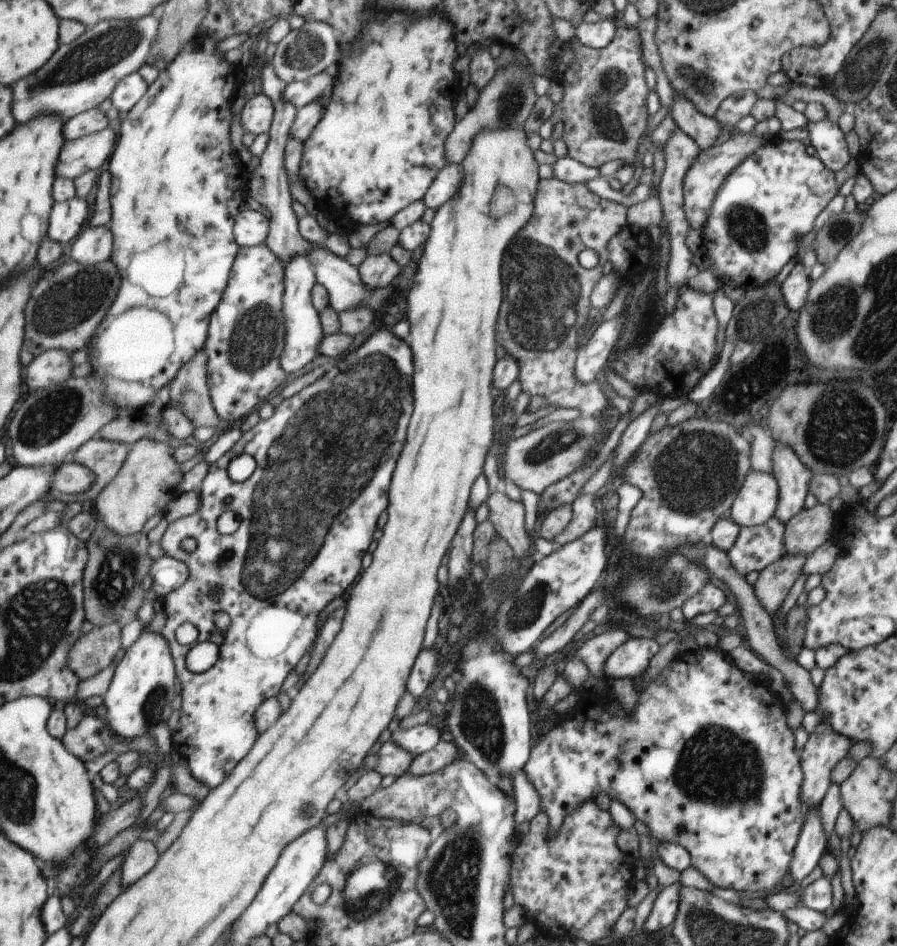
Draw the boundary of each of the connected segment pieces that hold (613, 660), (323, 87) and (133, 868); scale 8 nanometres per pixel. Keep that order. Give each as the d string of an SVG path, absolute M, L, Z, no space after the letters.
M630 637L606 660L606 679L626 677L636 680L648 668L652 656L659 650L658 642L652 638Z
M325 71L309 80L290 83L285 89L284 99L302 109L314 103L325 93L332 93L335 84L336 78L330 74L330 71Z
M155 841L136 842L123 866L125 888L150 874L158 862L160 862L160 852L156 848Z

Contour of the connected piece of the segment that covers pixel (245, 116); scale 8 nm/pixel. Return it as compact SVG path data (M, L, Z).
M258 91L249 98L241 116L241 124L250 133L260 136L271 132L276 114L277 109L274 100L265 93Z

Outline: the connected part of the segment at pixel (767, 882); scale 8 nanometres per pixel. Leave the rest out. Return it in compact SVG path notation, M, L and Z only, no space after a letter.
M702 647L696 651L684 650L656 678L652 678L642 692L637 692L638 704L632 712L626 712L621 704L611 712L604 712L609 701L604 702L601 692L588 690L578 693L577 706L570 714L563 716L550 727L544 727L523 769L526 778L538 792L541 813L549 819L549 838L556 838L566 816L573 814L587 801L592 801L600 792L605 792L612 801L617 799L630 810L635 819L642 821L650 829L650 836L654 841L680 844L690 854L691 866L700 871L714 886L724 889L734 888L742 892L758 892L760 895L776 888L789 873L793 851L807 814L806 809L801 806L803 780L801 756L794 750L795 736L792 736L792 732L786 726L786 716L782 708L784 702L780 700L780 708L776 716L776 696L770 692L770 712L768 712L768 702L766 700L760 702L758 696L754 694L752 678L755 677L752 673L736 668L718 647L714 649Z

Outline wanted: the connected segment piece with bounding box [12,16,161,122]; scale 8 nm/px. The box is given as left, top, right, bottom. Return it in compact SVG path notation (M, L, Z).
M156 16L142 18L142 22L100 22L78 41L62 46L41 70L12 86L18 122L32 122L39 117L59 117L68 122L104 104L124 78L148 64L160 27L161 20Z

